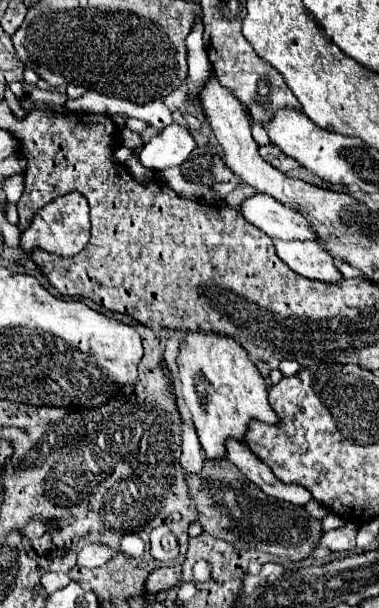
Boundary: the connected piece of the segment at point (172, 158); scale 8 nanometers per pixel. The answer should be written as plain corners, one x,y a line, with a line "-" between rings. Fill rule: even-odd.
172,123
144,145
144,151
140,153
140,163
148,169
162,171
166,167
184,163
194,147
196,141
190,135
188,127

